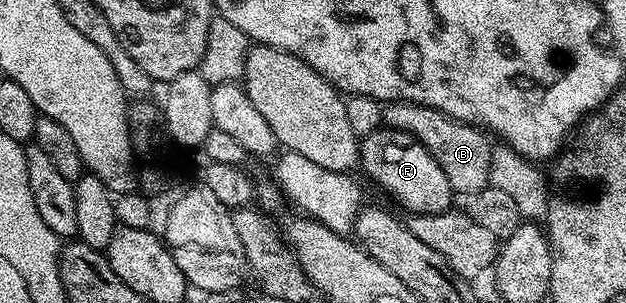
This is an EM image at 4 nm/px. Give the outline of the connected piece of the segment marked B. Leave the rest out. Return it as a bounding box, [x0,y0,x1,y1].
[382,101,492,197]

